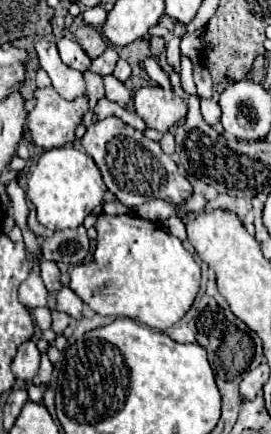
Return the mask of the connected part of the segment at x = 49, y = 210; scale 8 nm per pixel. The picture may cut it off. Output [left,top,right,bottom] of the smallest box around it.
[27,145,107,231]

